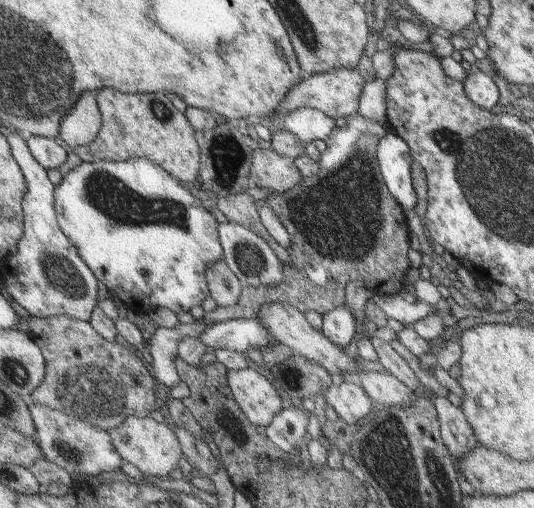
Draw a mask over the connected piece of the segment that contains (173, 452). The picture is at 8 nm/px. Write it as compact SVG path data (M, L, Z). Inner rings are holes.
M127 417L120 425L108 432L120 459L133 465L143 476L164 477L166 473L172 473L172 469L178 465L180 459L178 441L174 433L168 429L168 425L162 425L162 422L157 423L150 417Z

